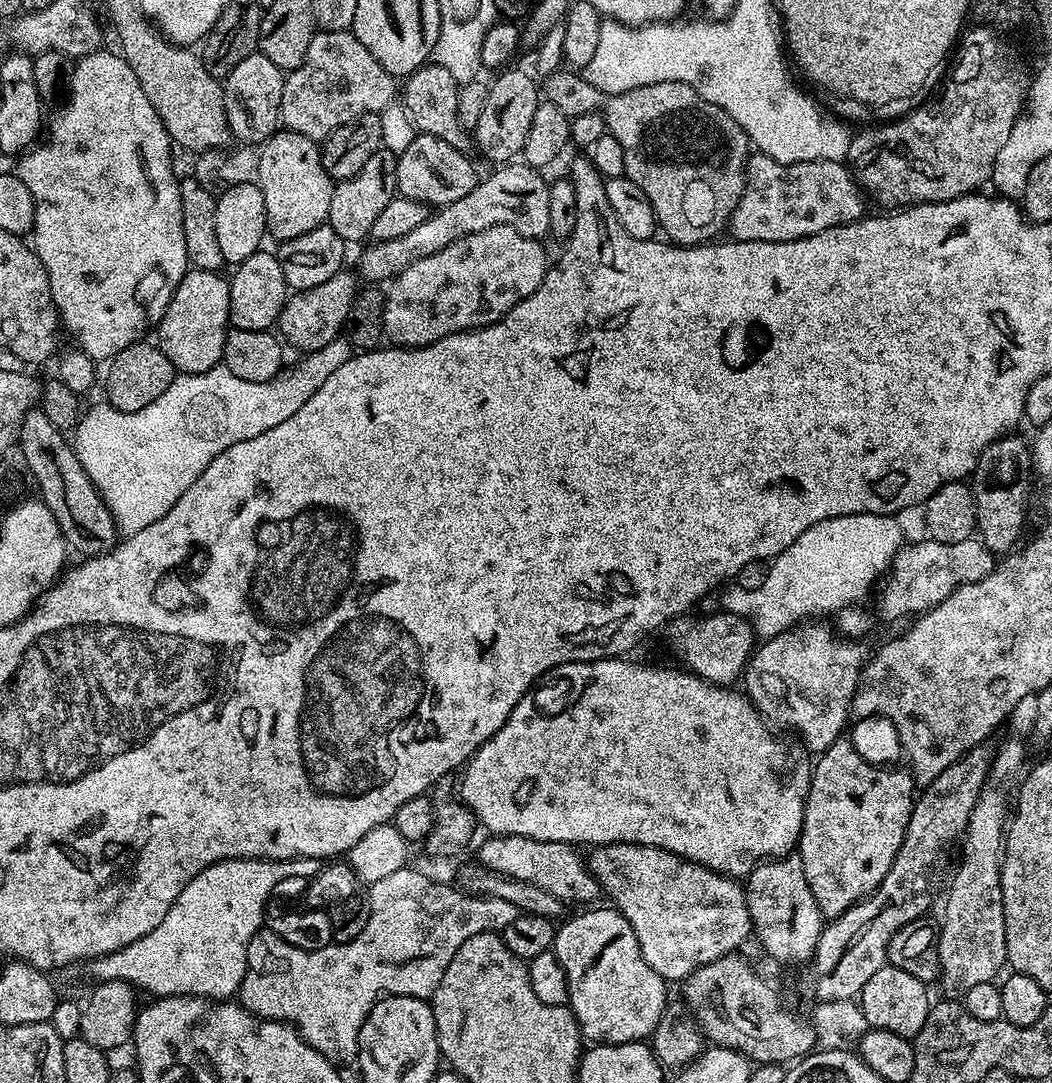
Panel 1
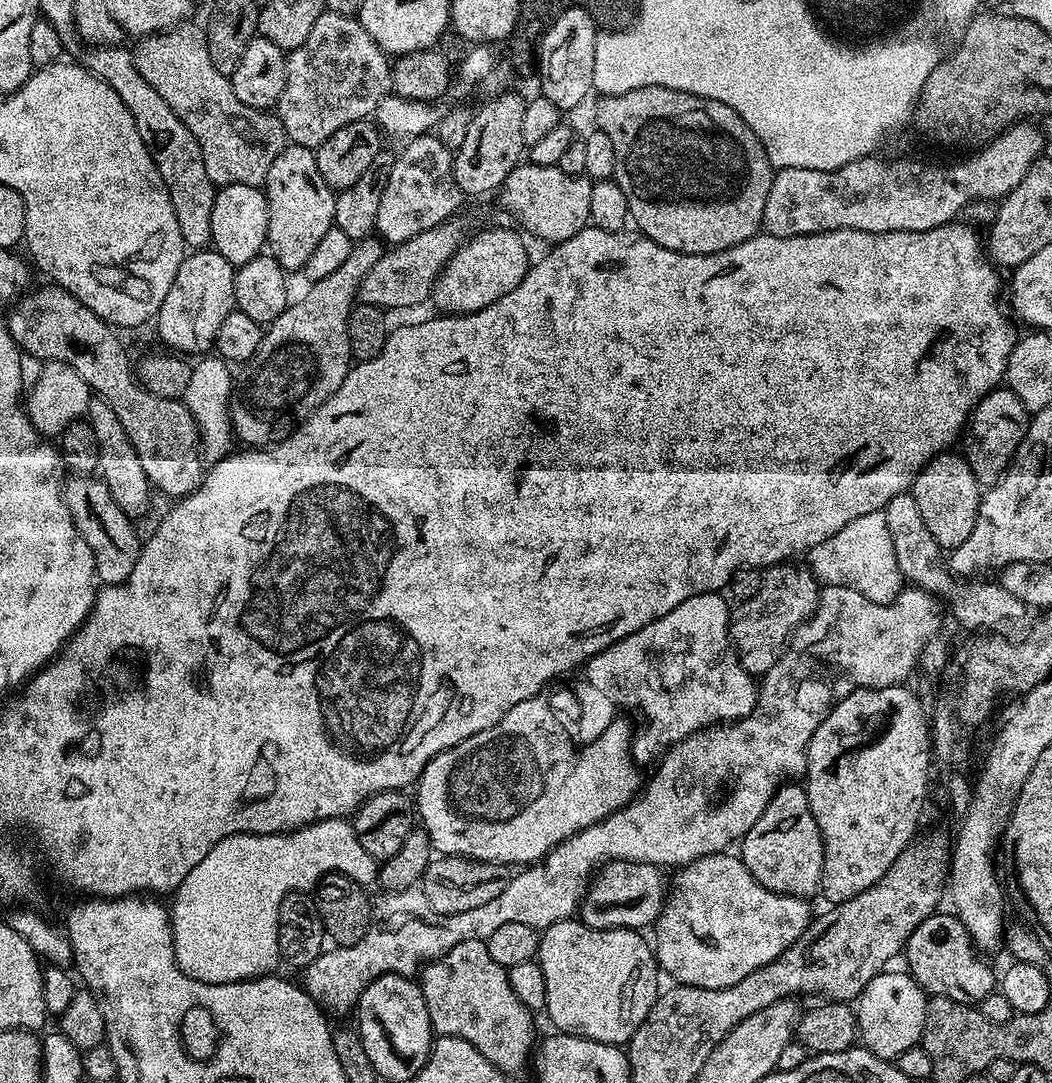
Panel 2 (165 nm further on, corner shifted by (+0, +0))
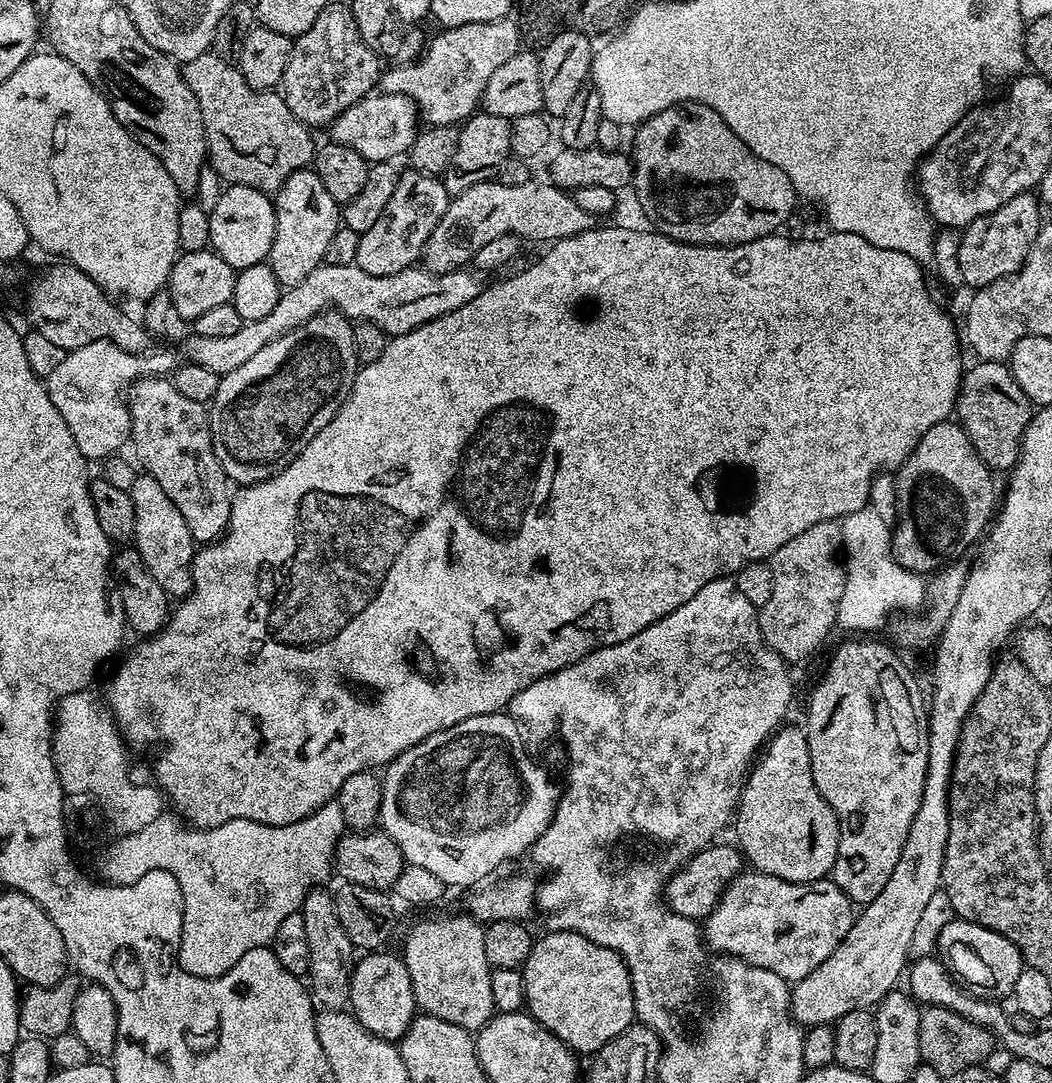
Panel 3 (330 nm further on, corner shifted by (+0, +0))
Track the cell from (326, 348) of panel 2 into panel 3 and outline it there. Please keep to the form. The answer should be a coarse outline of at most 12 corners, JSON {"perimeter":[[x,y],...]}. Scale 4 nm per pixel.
{"perimeter":[[320,312],[220,377],[233,485],[275,476],[338,414],[352,326]]}

